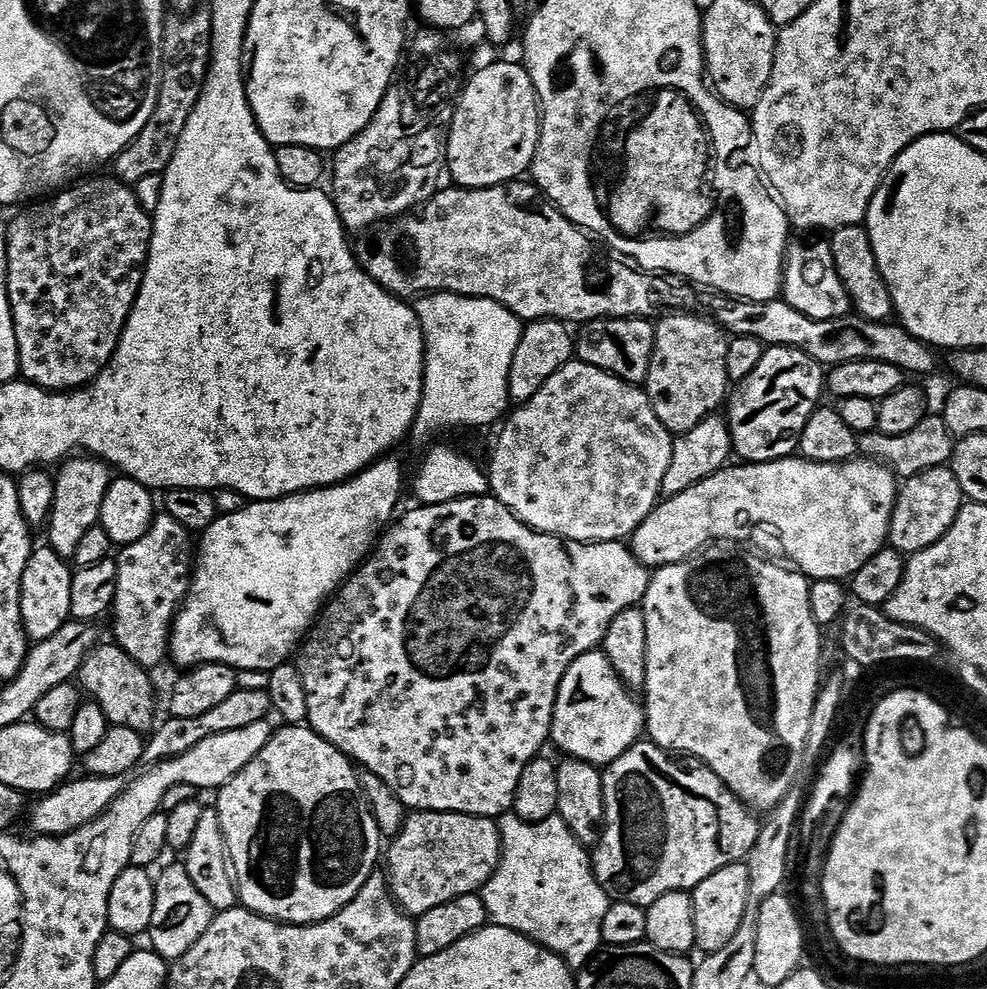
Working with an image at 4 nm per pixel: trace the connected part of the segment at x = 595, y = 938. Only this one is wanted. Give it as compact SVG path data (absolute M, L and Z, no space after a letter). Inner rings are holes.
M505 814L499 817L498 823L500 865L482 889L489 921L497 928L509 928L550 949L556 956L561 956L569 968L583 969L601 951L602 918L606 918L610 903L608 893L592 874L589 849L574 838L570 826L566 826L558 814L533 824L520 820L516 815Z

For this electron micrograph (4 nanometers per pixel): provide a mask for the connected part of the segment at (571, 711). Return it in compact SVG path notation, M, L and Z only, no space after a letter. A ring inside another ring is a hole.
M603 651L582 654L566 670L556 691L556 704L552 708L551 743L564 751L565 757L587 764L607 766L613 764L626 750L641 743L646 732L644 705L632 696L627 684L621 680Z

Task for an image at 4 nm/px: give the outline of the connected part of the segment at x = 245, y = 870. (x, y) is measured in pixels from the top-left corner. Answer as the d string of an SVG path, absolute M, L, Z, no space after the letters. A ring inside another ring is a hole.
M284 726L281 729L281 732L280 729L273 731L270 742L266 742L264 749L231 782L215 793L214 807L228 847L228 862L236 881L239 903L251 912L269 916L271 920L278 920L282 924L317 924L338 914L360 893L362 886L366 886L366 882L374 874L375 868L372 867L375 866L376 859L379 856L381 859L382 856L382 844L380 848L382 837L380 829L376 827L376 819L372 816L372 809L369 808L367 800L364 799L364 792L360 788L357 765L344 753L339 752L329 740L312 731L311 727Z

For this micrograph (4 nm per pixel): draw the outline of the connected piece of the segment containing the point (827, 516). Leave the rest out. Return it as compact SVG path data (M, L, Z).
M789 458L771 460L765 464L740 462L737 465L737 468L725 466L710 478L678 494L661 499L653 507L651 514L630 537L632 552L649 570L682 562L687 556L693 556L695 552L713 542L735 541L736 535L746 531L751 524L765 524L766 527L773 528L785 554L793 560L791 563L812 582L847 581L888 544L892 511L896 505L898 477L885 464L863 458L844 460L841 464Z

